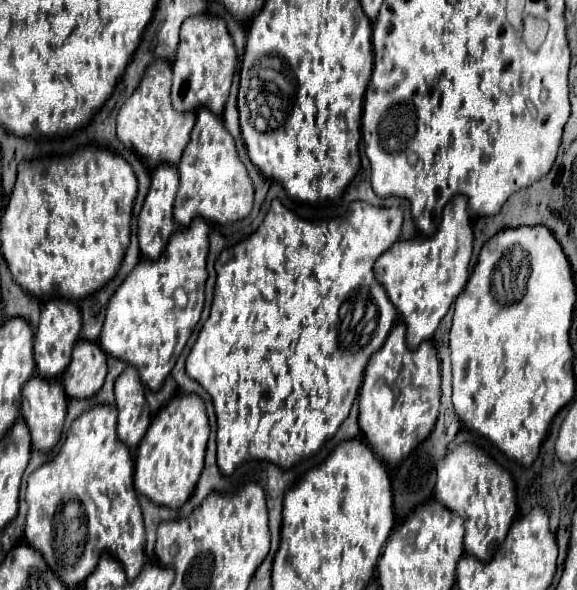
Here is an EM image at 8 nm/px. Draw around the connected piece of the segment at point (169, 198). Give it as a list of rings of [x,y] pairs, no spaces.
[[[161,163],[155,167],[151,177],[151,189],[145,197],[139,215],[139,247],[149,259],[157,259],[175,231],[173,201],[177,193],[177,167]]]

